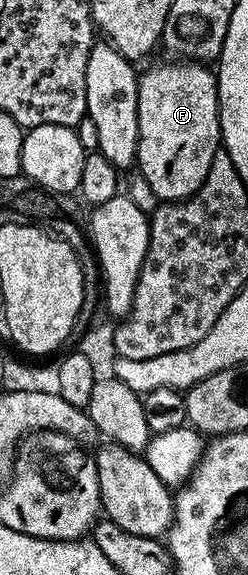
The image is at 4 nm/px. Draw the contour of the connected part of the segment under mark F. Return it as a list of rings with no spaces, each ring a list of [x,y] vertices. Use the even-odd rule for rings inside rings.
[[[168,60],[153,66],[150,70],[141,70],[137,79],[137,111],[139,112],[139,140],[137,141],[136,169],[141,169],[145,182],[151,193],[161,202],[182,202],[183,199],[196,194],[197,189],[207,180],[207,172],[211,168],[211,160],[215,160],[215,152],[222,149],[221,121],[219,120],[219,104],[217,103],[217,76],[208,65],[192,60]]]

